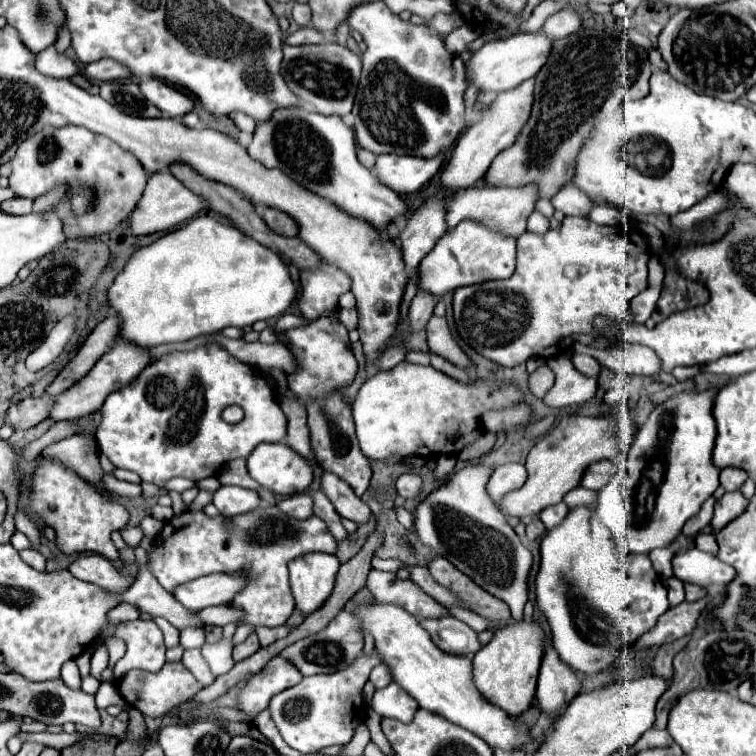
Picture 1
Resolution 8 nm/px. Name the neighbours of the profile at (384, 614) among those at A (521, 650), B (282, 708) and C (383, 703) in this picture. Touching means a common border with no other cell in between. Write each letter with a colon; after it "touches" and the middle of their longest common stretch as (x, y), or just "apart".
A: touches (484, 696)
B: touches (380, 654)
C: touches (407, 692)

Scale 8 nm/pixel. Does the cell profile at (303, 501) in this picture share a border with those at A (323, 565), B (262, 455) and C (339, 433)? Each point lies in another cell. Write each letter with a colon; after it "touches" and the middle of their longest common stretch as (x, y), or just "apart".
A: apart
B: touches (292, 494)
C: apart

